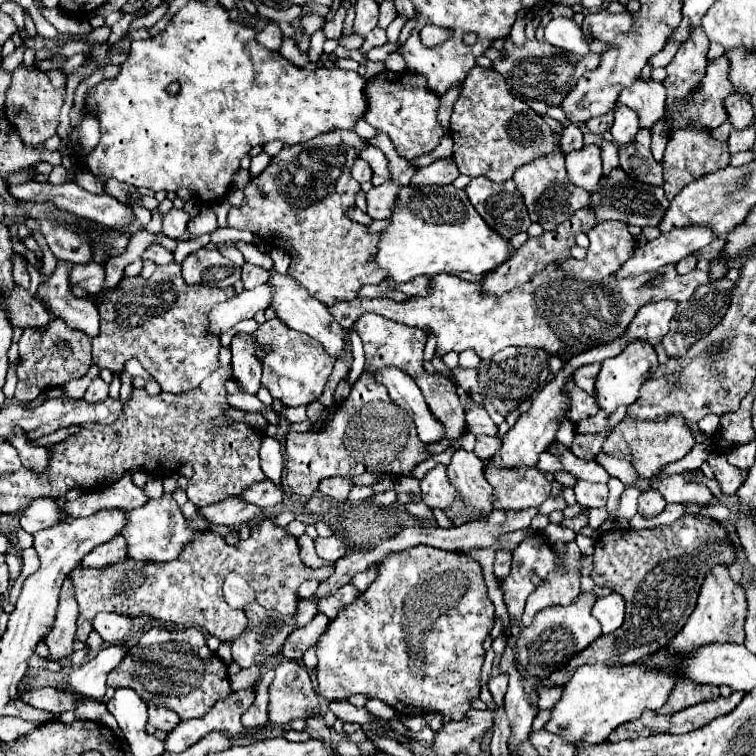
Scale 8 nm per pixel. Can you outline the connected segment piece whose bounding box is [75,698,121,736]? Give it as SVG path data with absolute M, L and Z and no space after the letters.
M89 698L81 700L81 702L75 706L75 716L77 716L79 720L101 722L101 724L109 726L117 736L121 736L121 728L117 726L115 718L107 712L105 704L103 704L103 702L99 702L99 700L89 700Z

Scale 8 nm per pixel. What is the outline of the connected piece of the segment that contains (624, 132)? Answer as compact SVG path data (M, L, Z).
M617 104L615 108L615 124L611 128L611 134L615 138L615 142L619 146L625 146L625 144L631 144L637 130L639 130L639 116L635 114L635 110L623 106L623 104Z

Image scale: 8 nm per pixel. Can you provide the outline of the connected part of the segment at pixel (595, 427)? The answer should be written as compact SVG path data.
M597 412L595 416L591 416L591 418L583 420L583 422L575 422L575 432L577 434L585 434L585 432L597 434L597 432L603 432L605 426L607 426L607 414Z

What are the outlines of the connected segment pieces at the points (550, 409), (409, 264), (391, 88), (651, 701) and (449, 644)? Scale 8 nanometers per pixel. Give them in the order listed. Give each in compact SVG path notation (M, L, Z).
M621 338L611 342L611 344L605 344L605 346L597 346L593 350L587 350L579 356L573 356L571 360L567 360L565 368L539 392L539 396L533 400L533 406L529 412L521 414L519 420L515 422L515 426L509 428L509 432L505 436L501 436L501 442L503 446L499 446L499 454L495 454L491 458L491 464L495 466L501 466L501 468L507 468L507 466L535 466L537 464L537 458L543 450L547 450L547 446L551 444L551 440L555 438L557 434L557 428L559 428L559 422L565 420L565 412L567 412L567 396L561 392L563 388L563 382L565 378L573 376L573 372L585 364L593 364L593 362L603 362L605 358L609 356L617 356L619 352L623 352L623 342Z
M401 186L399 198L395 198L395 206L391 208L389 226L379 236L377 254L371 256L373 262L379 264L387 272L387 278L391 278L395 284L409 282L415 276L435 276L441 272L447 274L459 274L459 272L471 272L471 274L483 274L493 270L495 266L501 266L511 248L505 238L495 234L475 212L471 206L465 190L457 190L455 186Z
M385 70L371 78L366 85L367 112L363 120L369 122L375 130L385 132L393 142L397 154L405 160L429 154L447 134L437 122L439 96L427 90L427 80L423 76L411 74L409 71L404 71L403 76L401 73Z
M639 664L581 666L563 686L561 698L551 708L551 718L547 720L545 730L559 734L567 742L601 744L617 726L637 720L643 710L659 710L663 702L667 702L675 680L679 679L675 672L643 670Z
M413 546L389 554L379 564L375 582L329 624L317 642L317 692L327 700L347 700L353 694L379 698L399 716L439 712L463 720L469 702L479 698L479 676L485 658L483 642L493 628L493 604L487 596L481 566L463 554L433 546Z

